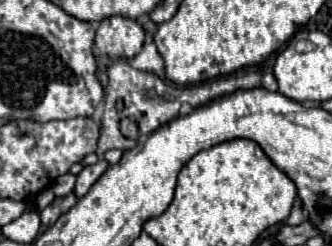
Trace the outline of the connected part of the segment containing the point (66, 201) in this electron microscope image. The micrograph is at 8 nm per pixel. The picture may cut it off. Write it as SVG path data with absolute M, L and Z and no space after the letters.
M73 192L67 194L67 196L63 196L63 198L55 198L55 200L41 212L41 222L43 222L45 226L51 226L53 222L57 222L57 218L59 218L61 214L69 212L75 204L77 204L77 196L75 196Z

